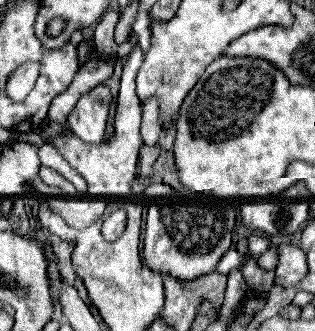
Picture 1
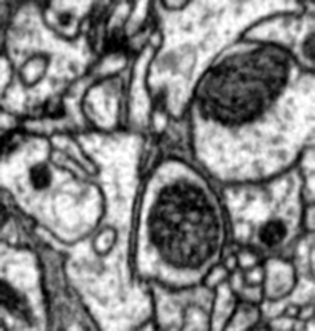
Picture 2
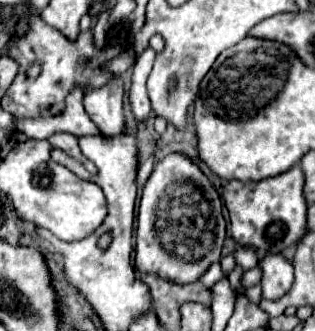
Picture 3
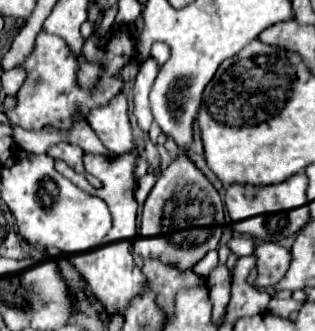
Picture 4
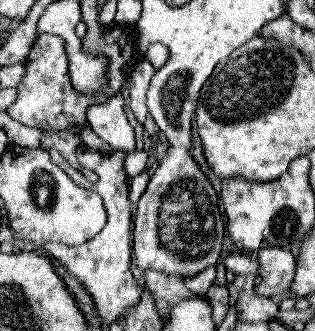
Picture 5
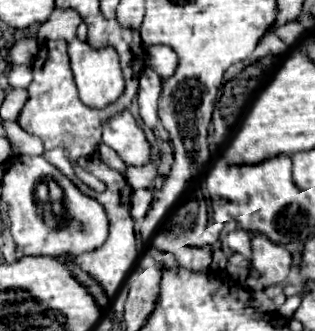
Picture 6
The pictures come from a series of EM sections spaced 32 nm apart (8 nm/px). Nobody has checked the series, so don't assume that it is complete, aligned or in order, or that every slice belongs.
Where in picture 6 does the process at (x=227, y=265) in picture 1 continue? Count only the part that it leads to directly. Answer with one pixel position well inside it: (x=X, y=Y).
(x=196, y=260)

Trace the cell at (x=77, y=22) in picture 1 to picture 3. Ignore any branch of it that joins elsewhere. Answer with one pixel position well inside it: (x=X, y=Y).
(x=72, y=0)

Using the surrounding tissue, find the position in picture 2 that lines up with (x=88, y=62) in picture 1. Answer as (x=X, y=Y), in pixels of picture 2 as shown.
(x=98, y=53)

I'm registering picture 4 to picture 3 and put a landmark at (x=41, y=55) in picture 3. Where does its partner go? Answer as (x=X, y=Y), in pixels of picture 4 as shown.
(x=43, y=65)

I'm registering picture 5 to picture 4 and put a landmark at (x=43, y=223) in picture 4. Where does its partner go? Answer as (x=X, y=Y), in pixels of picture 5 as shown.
(x=37, y=216)

